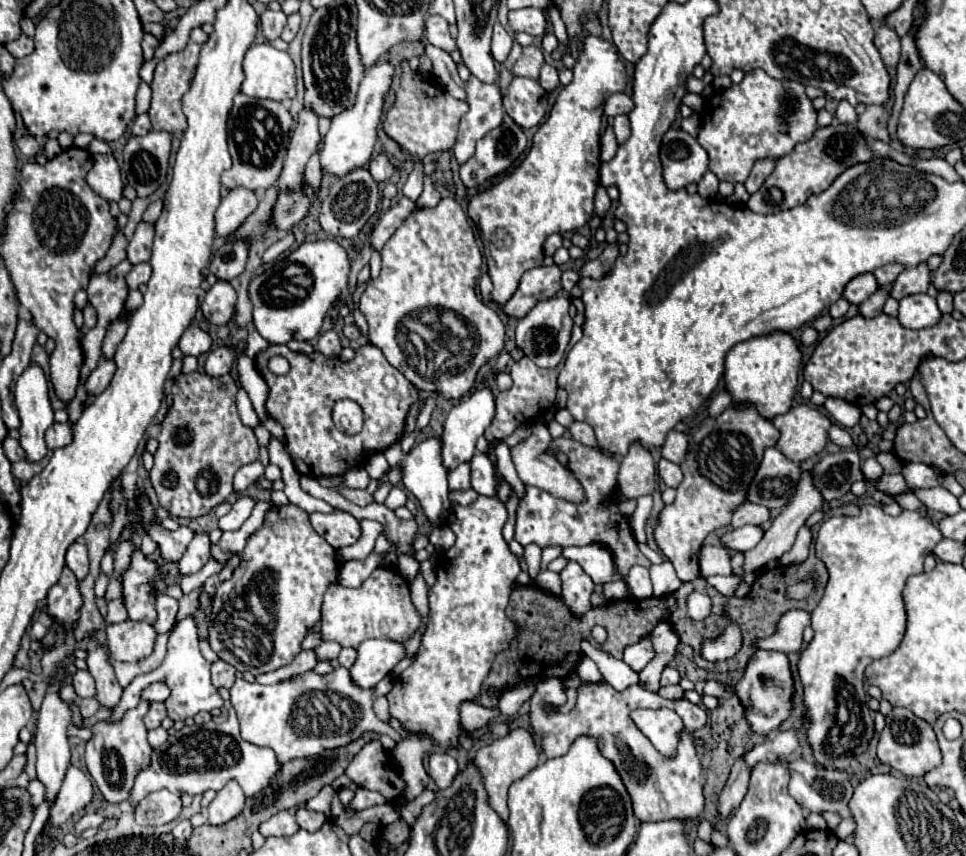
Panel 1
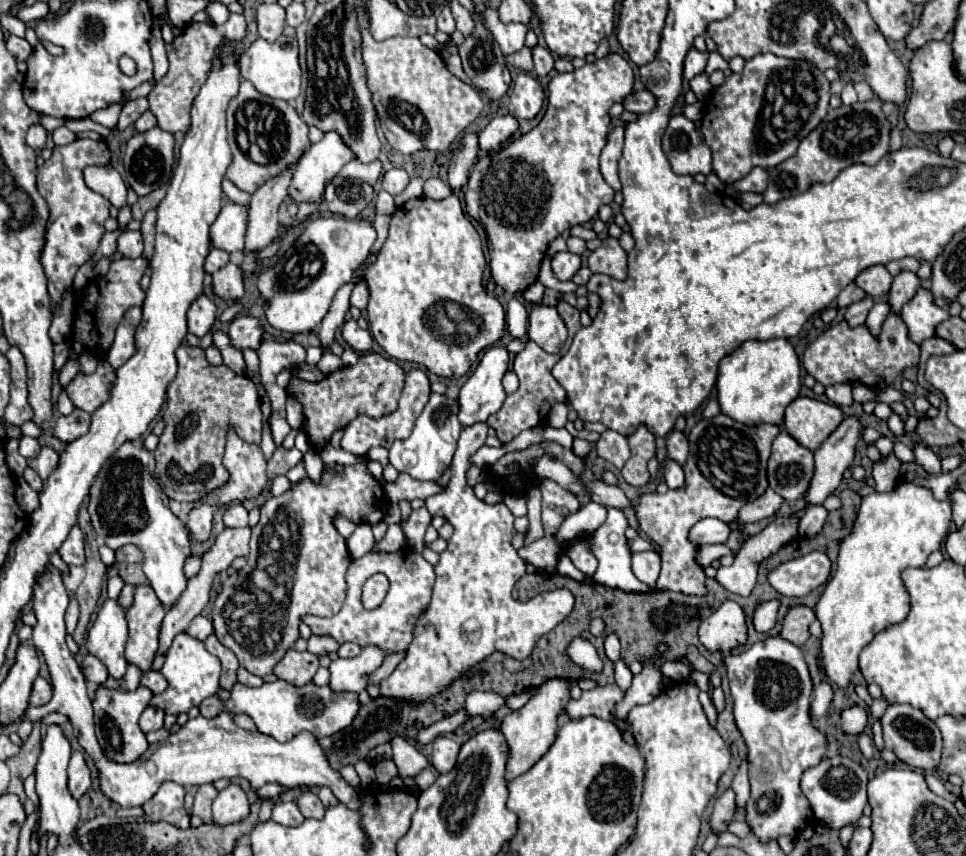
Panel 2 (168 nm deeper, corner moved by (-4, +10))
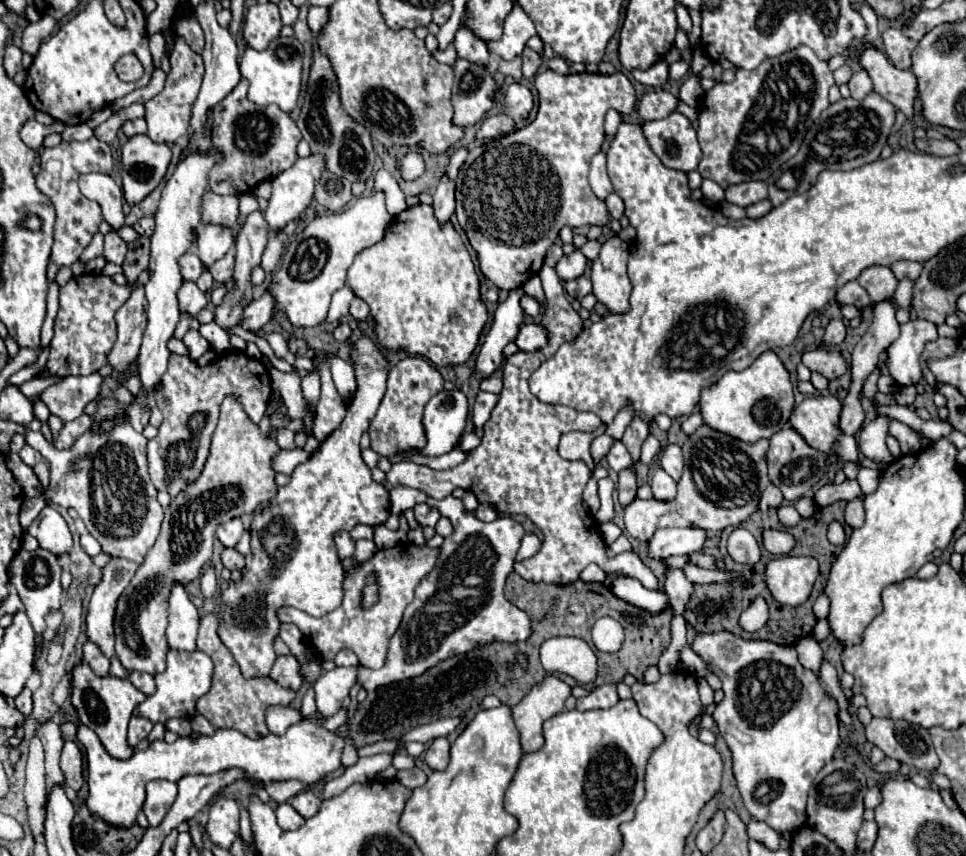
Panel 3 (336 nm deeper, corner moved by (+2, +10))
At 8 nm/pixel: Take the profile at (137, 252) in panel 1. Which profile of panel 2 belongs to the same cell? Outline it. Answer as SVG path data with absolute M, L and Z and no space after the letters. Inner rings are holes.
M133 230L123 232L117 238L117 252L121 252L121 256L125 256L125 258L139 258L143 252L141 232L133 232Z

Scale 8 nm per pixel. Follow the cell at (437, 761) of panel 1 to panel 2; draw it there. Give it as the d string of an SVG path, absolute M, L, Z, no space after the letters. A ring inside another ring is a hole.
M439 736L433 740L433 754L431 754L431 764L435 766L437 772L445 774L449 772L455 762L457 762L457 754L459 754L459 744L447 736Z

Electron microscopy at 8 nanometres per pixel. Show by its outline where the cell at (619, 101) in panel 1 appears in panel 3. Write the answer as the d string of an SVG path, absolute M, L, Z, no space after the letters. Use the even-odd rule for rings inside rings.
M657 90L657 92L647 92L637 102L637 112L647 122L647 120L659 120L669 116L675 110L675 106L677 106L675 96L671 96L665 90Z

